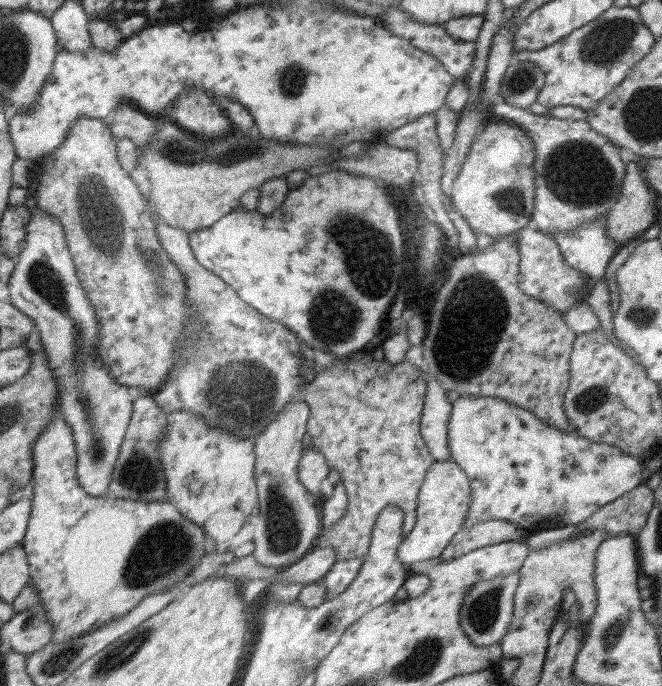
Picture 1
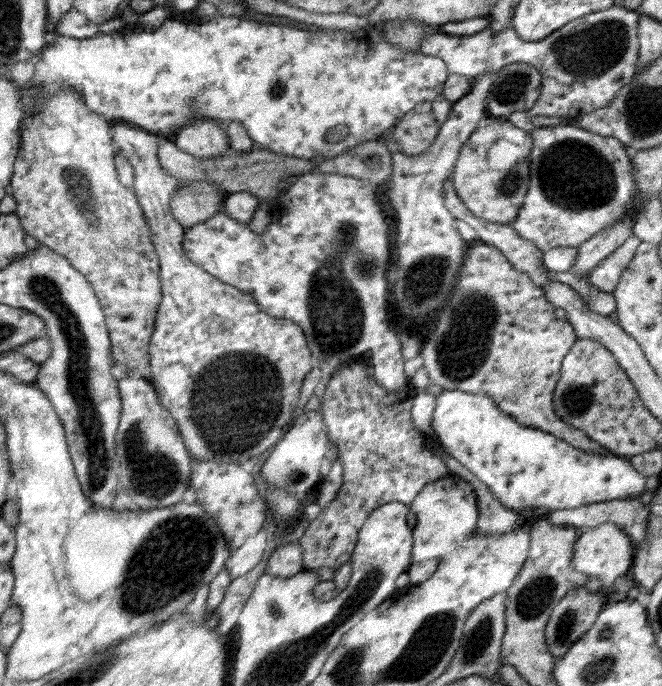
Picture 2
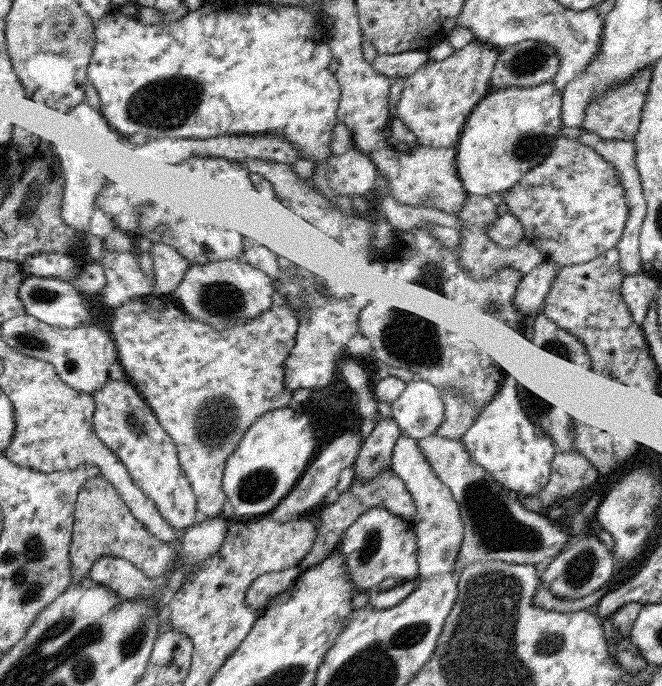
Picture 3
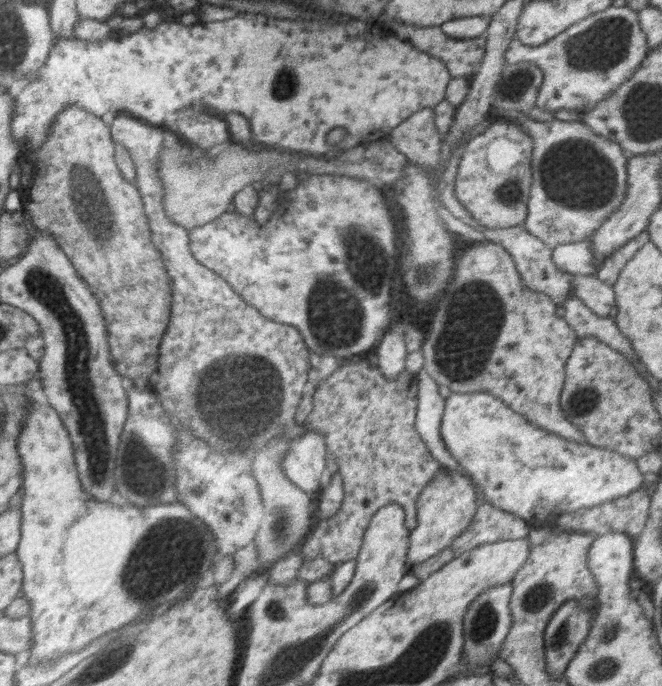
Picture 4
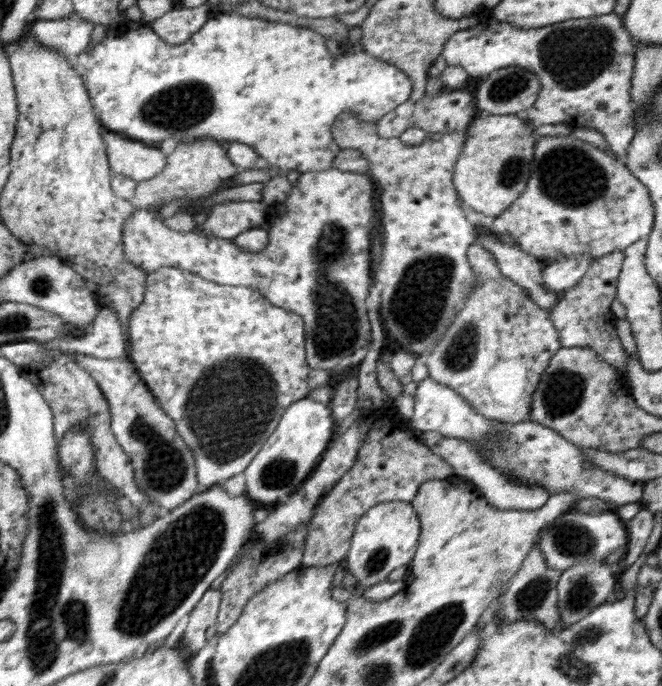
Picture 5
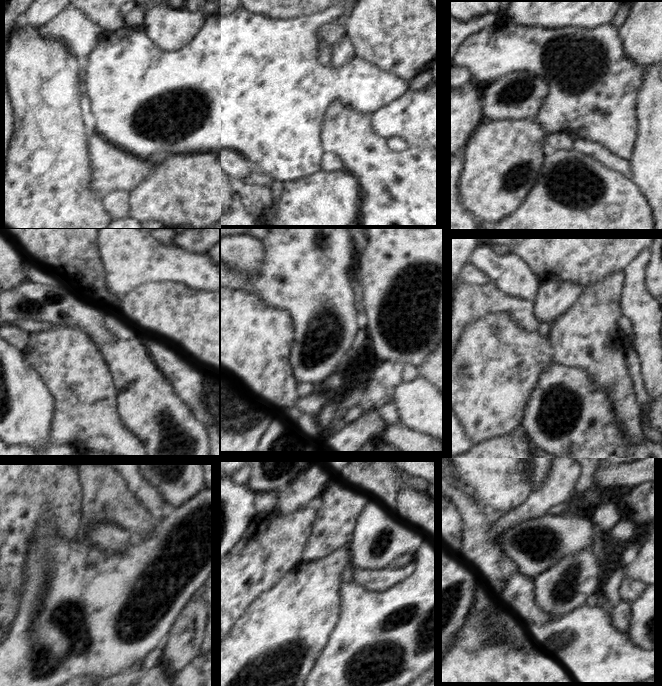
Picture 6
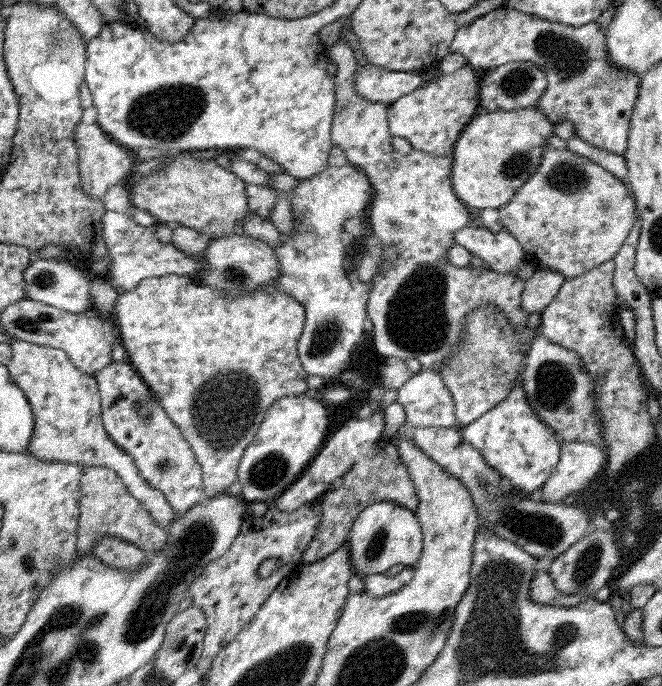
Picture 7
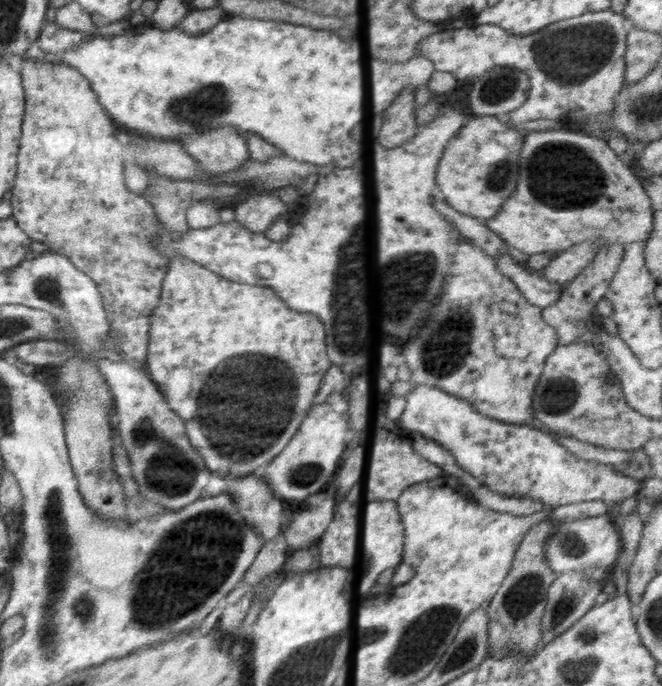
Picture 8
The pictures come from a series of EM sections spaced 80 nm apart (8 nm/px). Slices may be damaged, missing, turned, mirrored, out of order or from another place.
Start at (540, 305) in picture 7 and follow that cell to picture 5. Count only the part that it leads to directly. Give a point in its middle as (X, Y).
(559, 277)

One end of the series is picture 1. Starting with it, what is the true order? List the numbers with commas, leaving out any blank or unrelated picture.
1, 4, 2, 8, 5, 6, 7, 3

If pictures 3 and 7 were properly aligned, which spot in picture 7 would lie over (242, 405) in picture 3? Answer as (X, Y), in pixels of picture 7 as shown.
(250, 389)

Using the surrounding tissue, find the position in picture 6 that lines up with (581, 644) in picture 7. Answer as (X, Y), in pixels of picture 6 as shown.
(564, 650)

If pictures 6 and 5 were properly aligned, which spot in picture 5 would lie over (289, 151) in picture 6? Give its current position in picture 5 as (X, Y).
(300, 149)

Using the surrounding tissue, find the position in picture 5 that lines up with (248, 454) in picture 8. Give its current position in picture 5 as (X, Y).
(234, 454)

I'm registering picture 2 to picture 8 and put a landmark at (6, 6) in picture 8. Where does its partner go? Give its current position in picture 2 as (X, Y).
(0, 6)

